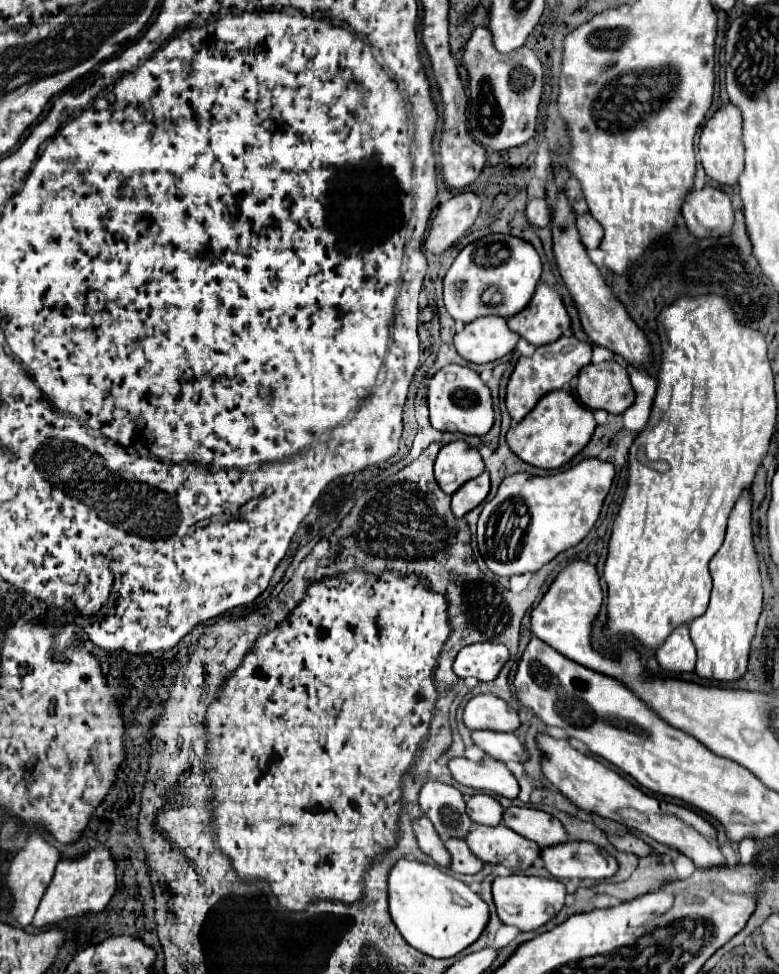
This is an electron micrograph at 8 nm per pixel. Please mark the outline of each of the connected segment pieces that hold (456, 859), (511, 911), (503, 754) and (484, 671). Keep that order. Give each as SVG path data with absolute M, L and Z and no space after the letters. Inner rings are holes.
M449 838L449 840L445 840L445 846L453 856L451 870L455 874L477 874L483 870L483 862L469 850L465 840Z
M513 874L507 878L497 878L493 882L493 900L497 906L497 914L505 924L517 926L523 932L537 930L543 924L547 924L563 906L565 906L565 884L559 880L547 880L537 876L525 876L525 874Z
M473 732L473 742L485 750L491 758L501 760L501 762L527 762L529 752L525 746L519 742L519 738L511 732Z
M471 644L457 654L453 670L459 678L473 676L479 682L491 682L507 660L509 650L503 644Z

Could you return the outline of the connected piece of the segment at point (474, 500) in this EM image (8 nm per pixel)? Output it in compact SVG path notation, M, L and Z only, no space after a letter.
M483 472L473 482L465 482L455 496L451 496L451 510L457 518L463 518L467 512L477 508L489 494L489 472Z

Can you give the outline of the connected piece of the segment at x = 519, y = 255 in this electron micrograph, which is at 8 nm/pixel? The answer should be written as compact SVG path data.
M487 234L481 240L465 246L455 258L455 262L451 264L451 268L447 270L447 276L443 280L445 308L453 320L459 320L465 324L473 322L479 316L489 316L489 314L509 318L521 312L529 304L539 278L541 278L541 258L529 242L509 234Z

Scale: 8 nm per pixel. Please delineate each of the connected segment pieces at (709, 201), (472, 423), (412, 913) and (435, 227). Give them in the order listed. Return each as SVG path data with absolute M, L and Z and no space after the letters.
M705 184L701 190L693 188L691 194L687 194L681 212L689 230L697 238L717 238L729 234L729 226L733 226L729 196L711 184Z
M449 364L441 368L429 382L429 412L431 412L431 426L441 432L461 432L469 436L485 436L493 422L493 400L491 390L481 382L479 374L469 366Z
M401 858L389 874L389 912L399 928L401 936L419 952L433 958L453 958L467 946L471 946L489 922L489 906L461 880L445 874L441 868L431 864L421 864L417 860Z
M471 192L457 194L449 202L441 204L423 242L423 250L431 254L449 250L471 228L479 214L479 206L479 198Z

